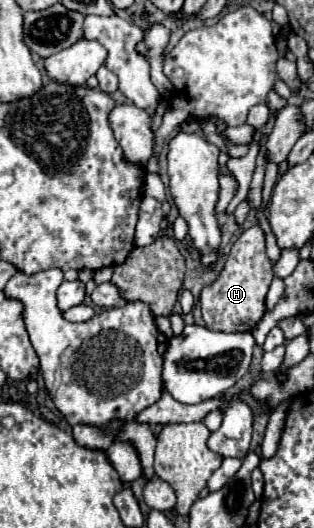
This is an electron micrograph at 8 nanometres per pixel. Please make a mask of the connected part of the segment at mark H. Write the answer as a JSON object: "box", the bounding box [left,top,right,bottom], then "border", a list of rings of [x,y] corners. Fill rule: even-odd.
{"box":[199,225,273,333],"border":[[[257,225],[251,229],[245,229],[239,239],[233,243],[229,259],[219,273],[219,277],[203,287],[199,295],[201,313],[205,319],[205,325],[211,331],[223,331],[223,333],[239,333],[239,331],[255,331],[257,323],[265,315],[265,297],[273,279],[273,267],[269,263],[269,257],[265,253],[265,231]]]}

